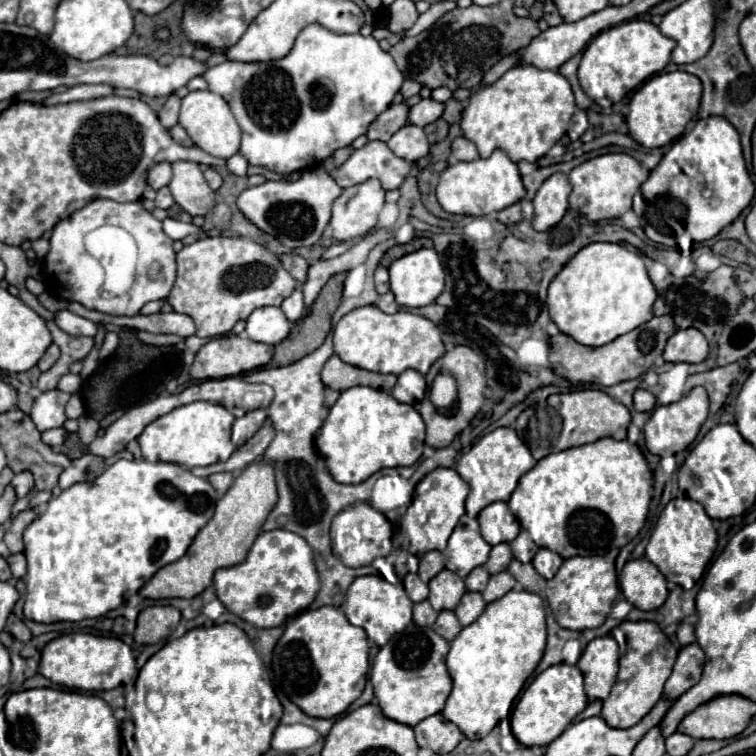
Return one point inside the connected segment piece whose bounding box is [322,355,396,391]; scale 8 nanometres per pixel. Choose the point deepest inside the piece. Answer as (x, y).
(336, 374)

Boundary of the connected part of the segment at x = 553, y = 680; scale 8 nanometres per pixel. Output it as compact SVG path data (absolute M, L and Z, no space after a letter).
M558 663L542 671L522 693L516 707L513 708L508 717L512 734L524 747L546 747L550 745L560 733L568 727L568 723L584 711L588 705L586 693L584 693L584 679L576 665Z

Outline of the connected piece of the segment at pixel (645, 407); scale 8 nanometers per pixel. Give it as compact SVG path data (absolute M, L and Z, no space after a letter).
M636 389L634 393L634 409L636 411L652 411L656 407L656 397L646 389Z

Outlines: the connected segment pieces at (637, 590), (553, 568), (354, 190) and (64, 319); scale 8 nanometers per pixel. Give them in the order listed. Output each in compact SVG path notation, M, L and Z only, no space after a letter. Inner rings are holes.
M646 557L628 561L618 581L624 597L642 611L658 609L668 597L664 575Z
M540 549L536 553L536 557L532 559L532 565L544 579L552 579L556 575L556 571L560 569L562 561L564 559L558 553L552 553L550 549Z
M376 179L344 189L332 207L332 237L338 241L364 237L372 227L376 227L382 207L384 189Z
M66 309L56 311L54 313L54 321L56 321L56 325L60 329L64 329L70 335L76 335L76 337L80 337L80 335L94 337L96 335L96 323L92 323L92 321L80 317L80 315L74 315L74 313L66 311Z

